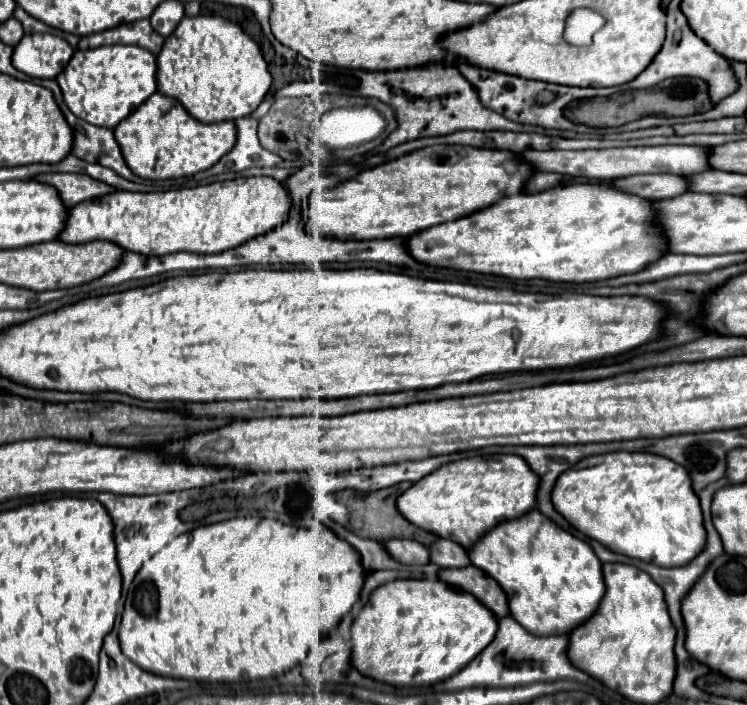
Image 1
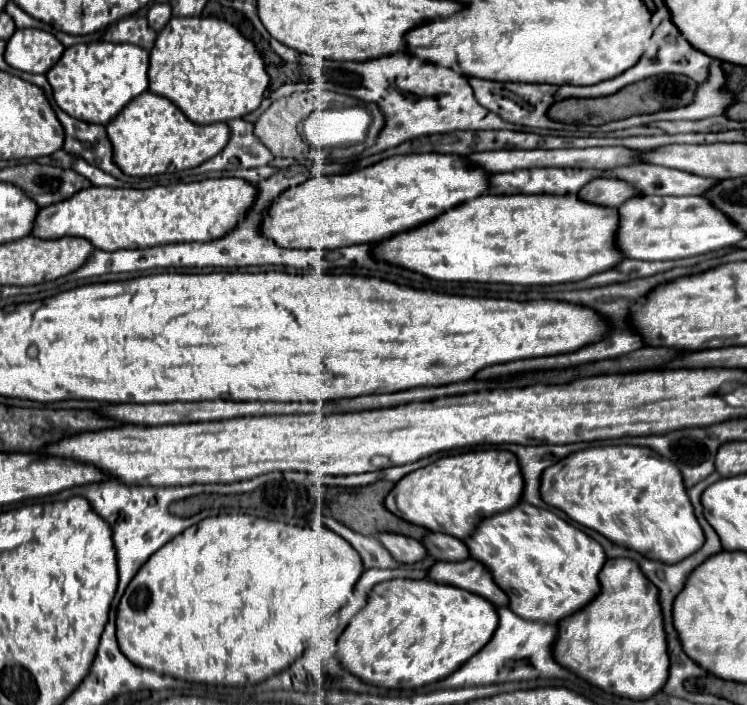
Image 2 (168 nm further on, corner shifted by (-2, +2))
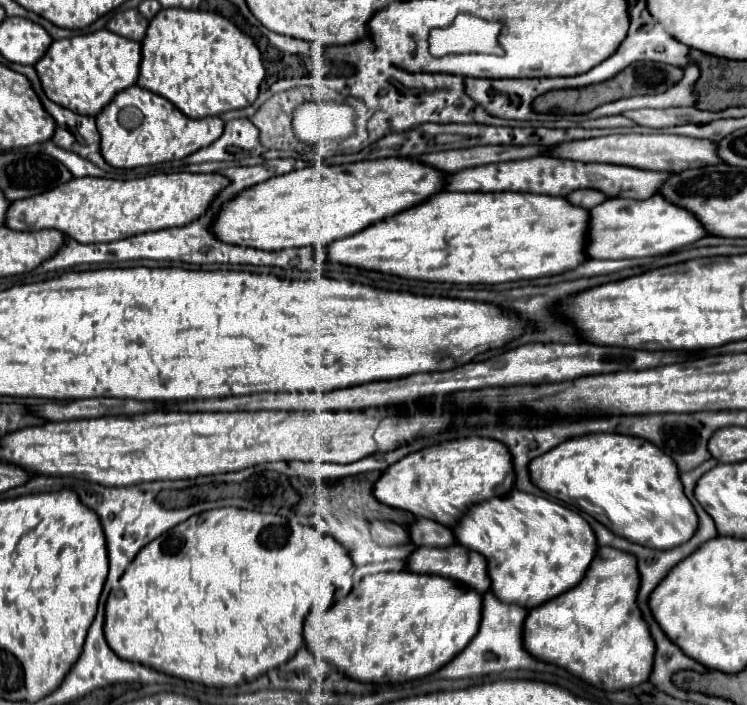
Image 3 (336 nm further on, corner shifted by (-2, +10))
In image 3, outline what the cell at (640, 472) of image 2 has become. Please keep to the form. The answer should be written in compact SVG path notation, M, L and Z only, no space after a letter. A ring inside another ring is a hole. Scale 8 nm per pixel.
M586 434L530 462L532 482L556 500L590 514L616 536L670 550L692 538L698 516L684 494L678 466L658 446L624 434Z

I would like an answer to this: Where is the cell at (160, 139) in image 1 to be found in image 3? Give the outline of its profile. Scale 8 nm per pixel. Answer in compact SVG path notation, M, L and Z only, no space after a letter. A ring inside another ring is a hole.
M140 86L122 90L108 108L96 116L96 126L102 136L102 156L114 168L138 168L170 160L180 160L216 142L224 130L224 122L218 116L202 120L190 120L170 100L148 92Z

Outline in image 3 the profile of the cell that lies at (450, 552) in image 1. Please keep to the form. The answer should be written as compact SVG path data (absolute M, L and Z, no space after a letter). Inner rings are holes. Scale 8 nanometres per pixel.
M418 518L408 530L410 530L410 540L416 546L444 548L444 546L456 544L456 536L450 528L440 526L438 522L432 522L428 518Z

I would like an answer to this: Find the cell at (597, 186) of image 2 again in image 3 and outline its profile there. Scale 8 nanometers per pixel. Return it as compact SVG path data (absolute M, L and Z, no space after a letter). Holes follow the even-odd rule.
M582 188L582 190L574 190L572 194L566 196L568 202L572 202L574 206L582 206L582 208L592 208L592 206L598 206L600 202L604 202L608 196L600 190L594 190L594 188Z

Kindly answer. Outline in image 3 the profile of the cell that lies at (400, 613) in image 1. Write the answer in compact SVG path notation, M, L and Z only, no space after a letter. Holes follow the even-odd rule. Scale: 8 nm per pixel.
M380 572L380 574L370 574L364 576L360 580L360 584L356 584L352 588L352 592L336 602L328 612L310 612L306 622L304 622L304 638L306 638L306 646L322 660L334 664L338 670L342 670L348 678L352 680L360 680L360 682L374 682L374 684L396 684L396 682L408 682L408 680L416 680L422 676L428 676L436 670L440 670L444 664L448 664L456 654L460 654L460 650L464 650L464 646L468 646L468 642L476 636L478 628L482 622L482 596L476 594L476 590L462 586L456 580L450 578L440 578L440 576L428 576L428 574L416 574L416 572Z

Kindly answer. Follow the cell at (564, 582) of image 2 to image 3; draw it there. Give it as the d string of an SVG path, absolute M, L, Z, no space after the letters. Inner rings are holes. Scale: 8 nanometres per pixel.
M520 490L472 506L454 534L458 544L486 556L492 592L502 602L520 604L528 610L572 590L584 578L584 570L598 550L590 524L578 512Z

